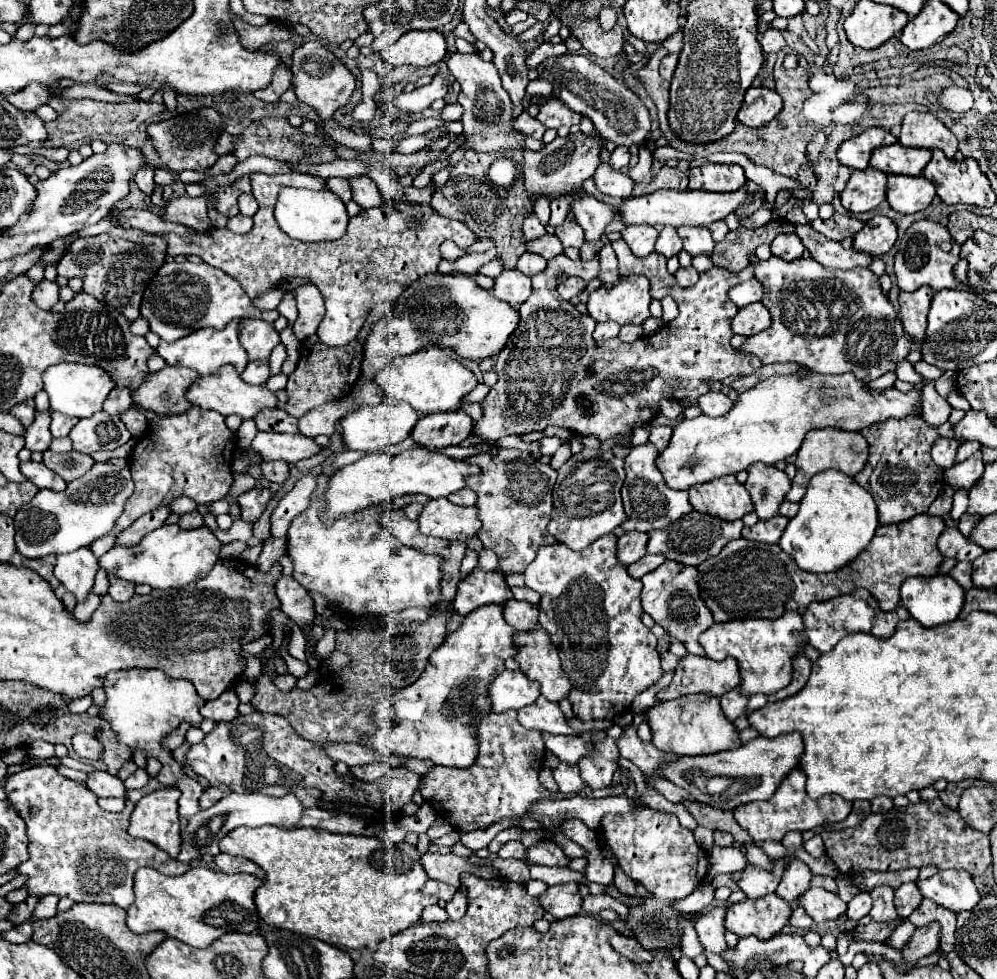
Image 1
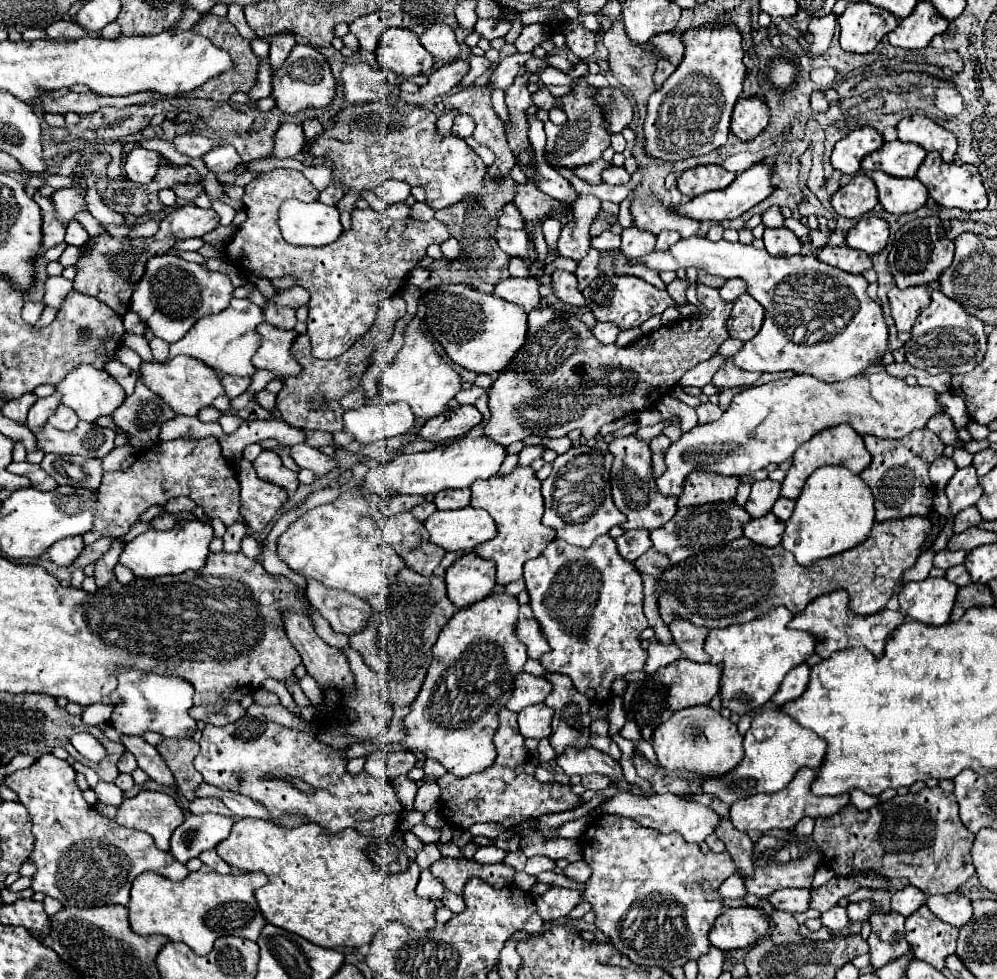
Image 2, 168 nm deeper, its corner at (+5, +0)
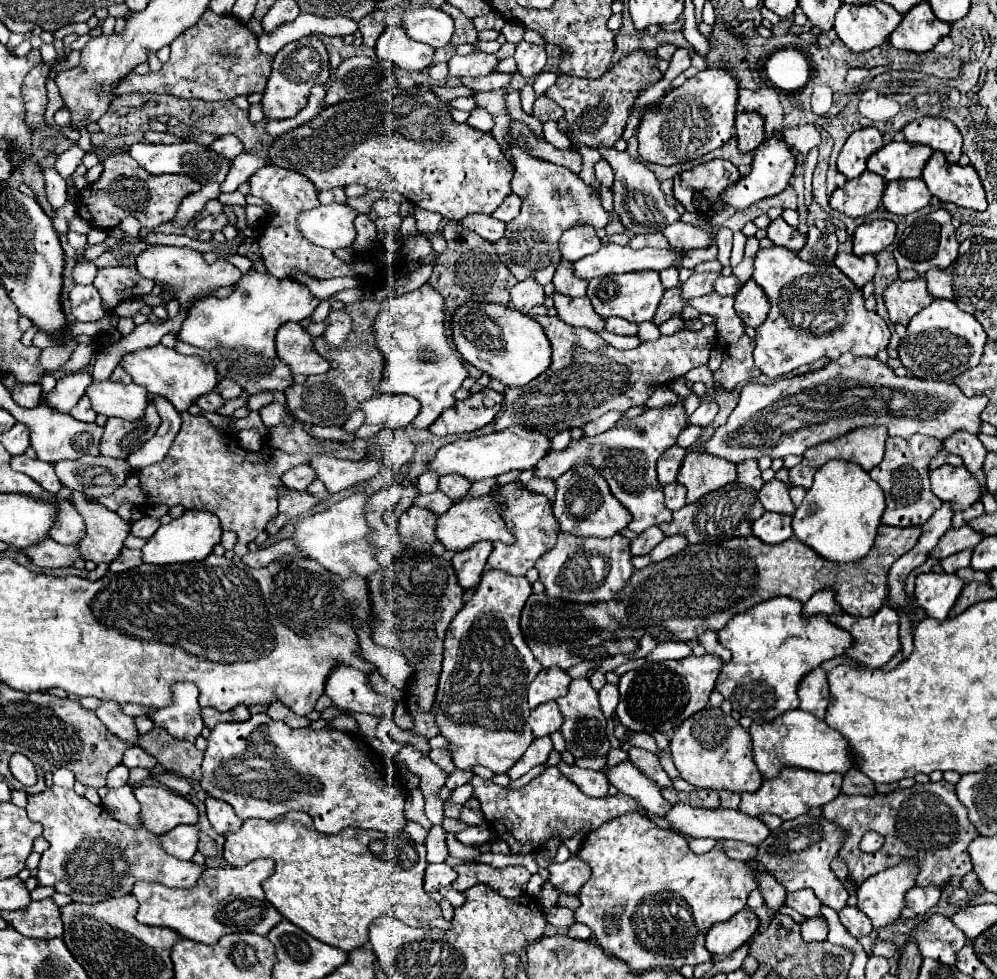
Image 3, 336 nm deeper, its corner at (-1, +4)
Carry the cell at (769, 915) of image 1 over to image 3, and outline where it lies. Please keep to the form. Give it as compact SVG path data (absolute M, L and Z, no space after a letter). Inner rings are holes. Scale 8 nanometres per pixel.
M751 910L737 912L731 916L731 920L725 920L723 924L715 924L707 932L707 950L711 954L729 956L737 948L741 948L747 940L755 936L759 928L759 918Z

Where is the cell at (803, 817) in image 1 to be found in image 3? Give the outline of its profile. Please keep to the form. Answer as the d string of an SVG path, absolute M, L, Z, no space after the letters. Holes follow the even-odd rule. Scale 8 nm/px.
M783 768L783 772L777 778L763 780L757 792L741 794L739 810L743 810L749 816L775 814L781 820L791 820L801 814L807 814L815 806L823 806L835 800L841 794L841 784L843 784L843 774L837 774L837 772L819 774L819 772L807 772L801 768Z

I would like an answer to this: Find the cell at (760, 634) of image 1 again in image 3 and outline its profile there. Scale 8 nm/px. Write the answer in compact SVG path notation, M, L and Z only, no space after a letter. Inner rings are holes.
M779 596L771 598L767 602L761 602L753 606L749 612L733 616L725 628L717 632L719 642L731 650L731 660L721 668L719 678L717 678L717 690L723 694L725 700L733 704L733 710L737 710L741 716L749 716L753 720L773 720L781 716L787 710L793 710L799 706L797 700L797 684L801 678L817 668L823 660L829 660L833 656L841 656L845 648L851 646L851 636L835 624L827 620L827 616L813 616L805 620L801 616L803 604L789 596Z

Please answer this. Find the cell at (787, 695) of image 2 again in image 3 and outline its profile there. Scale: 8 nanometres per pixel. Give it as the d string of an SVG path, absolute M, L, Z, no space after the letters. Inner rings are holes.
M821 668L811 670L801 682L799 682L799 708L805 712L811 712L819 720L825 718L825 710L829 706L829 686L827 686L827 674Z

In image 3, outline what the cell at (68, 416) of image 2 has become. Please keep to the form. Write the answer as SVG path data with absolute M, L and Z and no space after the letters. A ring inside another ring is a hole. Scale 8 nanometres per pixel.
M83 396L75 406L73 410L69 412L75 420L81 420L81 422L95 422L95 412L91 410L91 404L89 404L89 398Z

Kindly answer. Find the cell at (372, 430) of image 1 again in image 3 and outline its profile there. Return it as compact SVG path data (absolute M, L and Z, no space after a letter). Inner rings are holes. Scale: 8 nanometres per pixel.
M377 394L361 404L365 414L365 424L375 424L389 430L399 430L409 426L419 414L419 400L401 394Z

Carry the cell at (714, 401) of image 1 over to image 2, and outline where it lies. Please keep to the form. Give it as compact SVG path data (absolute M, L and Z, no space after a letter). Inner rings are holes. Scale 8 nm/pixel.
M711 402L701 404L701 406L697 406L695 410L697 410L697 416L699 416L699 424L715 422L715 420L723 414L723 412L721 412L721 408L719 408L717 404L711 404Z

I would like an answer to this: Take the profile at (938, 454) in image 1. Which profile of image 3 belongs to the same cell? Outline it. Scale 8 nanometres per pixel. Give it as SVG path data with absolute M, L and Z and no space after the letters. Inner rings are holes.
M943 464L931 470L931 490L939 500L953 502L955 510L965 510L979 500L981 486L965 466Z

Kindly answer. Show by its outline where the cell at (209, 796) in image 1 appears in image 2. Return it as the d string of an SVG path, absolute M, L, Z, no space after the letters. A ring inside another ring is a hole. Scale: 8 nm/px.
M195 798L189 806L189 810L193 814L205 814L205 812L215 812L221 816L229 816L233 818L233 812L219 800L219 798Z

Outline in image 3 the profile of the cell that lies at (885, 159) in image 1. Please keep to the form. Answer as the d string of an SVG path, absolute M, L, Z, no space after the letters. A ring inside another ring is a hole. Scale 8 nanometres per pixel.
M905 140L889 142L869 158L867 170L883 176L885 180L919 178L931 154L933 150L923 144L911 144Z

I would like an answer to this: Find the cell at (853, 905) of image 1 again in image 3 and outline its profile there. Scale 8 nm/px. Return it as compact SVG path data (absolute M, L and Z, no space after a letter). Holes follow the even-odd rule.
M899 864L867 878L857 888L857 908L871 920L873 928L887 926L899 918L899 912L905 906L903 896L915 886L915 874L915 864Z

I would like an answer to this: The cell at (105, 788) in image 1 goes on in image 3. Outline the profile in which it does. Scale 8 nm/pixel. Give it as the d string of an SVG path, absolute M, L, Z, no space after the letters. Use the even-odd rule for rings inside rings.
M119 786L119 788L109 788L107 796L103 798L103 808L117 818L119 822L125 822L129 826L139 826L139 802L133 796L133 788L131 786Z

